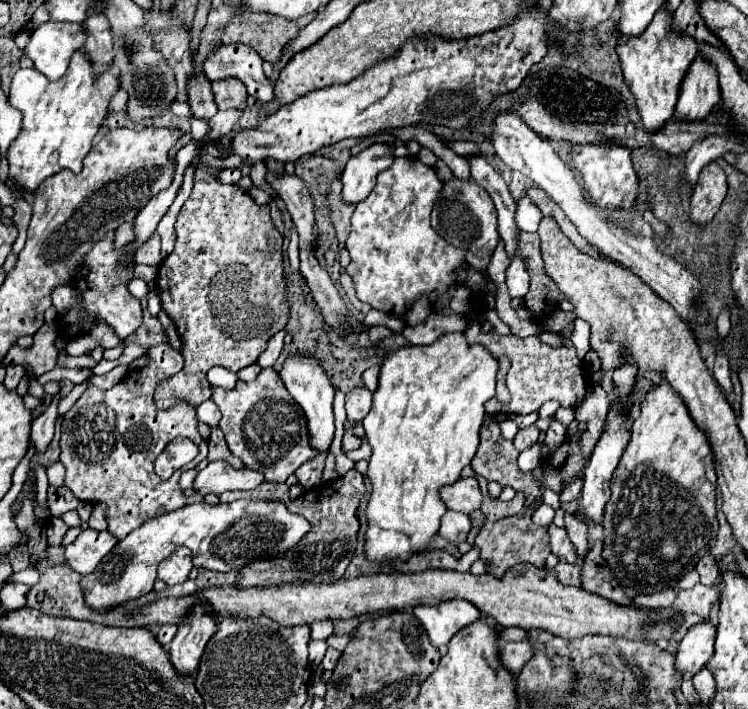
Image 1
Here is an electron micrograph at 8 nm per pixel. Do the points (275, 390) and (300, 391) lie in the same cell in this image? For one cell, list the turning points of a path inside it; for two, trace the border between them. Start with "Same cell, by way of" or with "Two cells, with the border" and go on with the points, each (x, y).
Two cells, with the border (279, 373), (290, 396), (300, 405), (302, 412), (305, 412), (310, 444), (320, 453)

